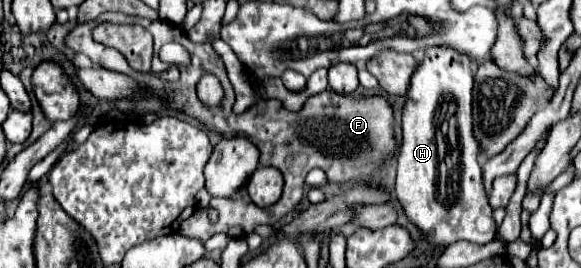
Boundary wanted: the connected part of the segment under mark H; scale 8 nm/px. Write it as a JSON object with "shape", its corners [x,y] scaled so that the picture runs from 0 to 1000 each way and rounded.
{"shape":[[[738,172],[728,187],[718,261],[707,284],[704,336],[694,388],[694,530],[687,552],[680,731],[690,754],[697,806],[735,873],[738,903],[780,910],[787,896],[811,896],[838,910],[852,888],[852,821],[831,709],[828,619],[821,604],[824,537],[814,507],[811,440],[811,336],[814,261],[811,216],[776,172]]]}

